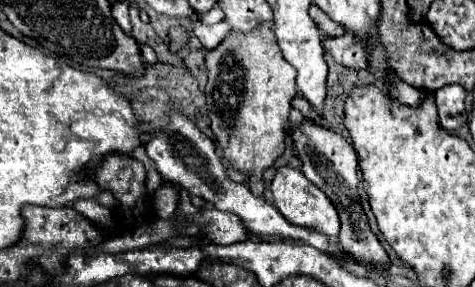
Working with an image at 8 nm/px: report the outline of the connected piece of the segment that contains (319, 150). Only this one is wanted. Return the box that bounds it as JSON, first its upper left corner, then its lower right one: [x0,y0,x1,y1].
[293,118,389,264]

